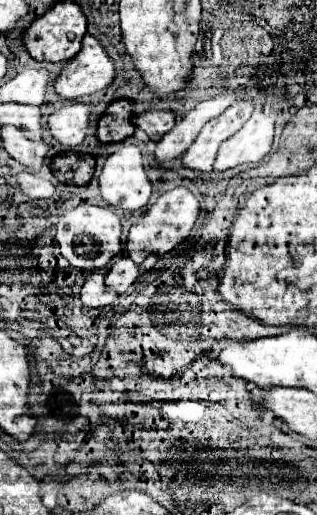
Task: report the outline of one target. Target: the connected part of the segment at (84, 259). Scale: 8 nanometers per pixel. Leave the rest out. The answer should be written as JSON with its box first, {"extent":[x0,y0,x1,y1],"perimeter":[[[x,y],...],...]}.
{"extent":[56,205,122,269],"perimeter":[[[78,205],[76,209],[64,213],[58,221],[56,241],[60,245],[62,255],[68,259],[68,263],[76,269],[100,269],[106,267],[108,261],[122,251],[122,223],[120,217],[110,207],[100,205]]]}

